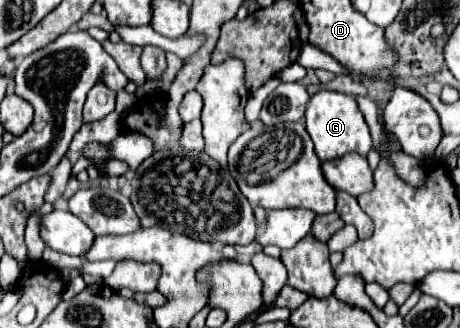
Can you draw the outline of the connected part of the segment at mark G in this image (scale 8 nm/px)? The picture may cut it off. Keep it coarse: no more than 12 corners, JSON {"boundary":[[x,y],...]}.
{"boundary":[[315,93],[305,127],[321,161],[373,147],[357,101]]}

